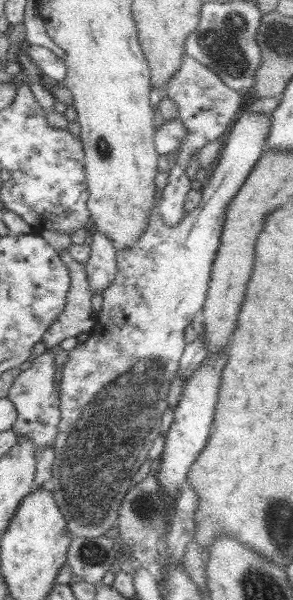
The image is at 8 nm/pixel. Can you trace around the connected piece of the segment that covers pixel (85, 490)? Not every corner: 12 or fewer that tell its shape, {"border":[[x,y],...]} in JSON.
{"border":[[244,108],[173,227],[116,250],[68,351],[51,479],[75,538],[118,525],[160,434],[227,208],[267,149]]}

